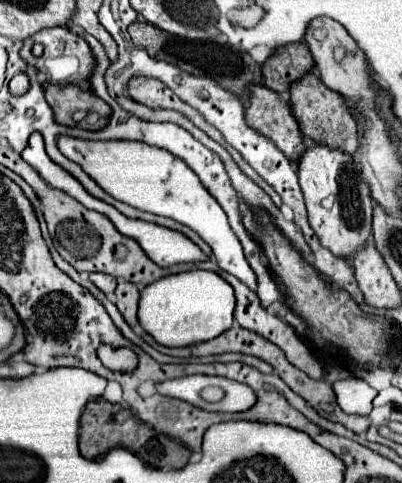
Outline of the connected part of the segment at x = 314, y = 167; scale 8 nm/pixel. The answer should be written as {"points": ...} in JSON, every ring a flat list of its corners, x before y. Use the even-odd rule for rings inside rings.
{"points":[[321,142,309,146,297,162,297,174,301,190,305,194,309,224,321,244,343,258,355,254,371,236,373,202,361,170,353,168,353,164,355,158,351,154,339,148,329,148]]}

